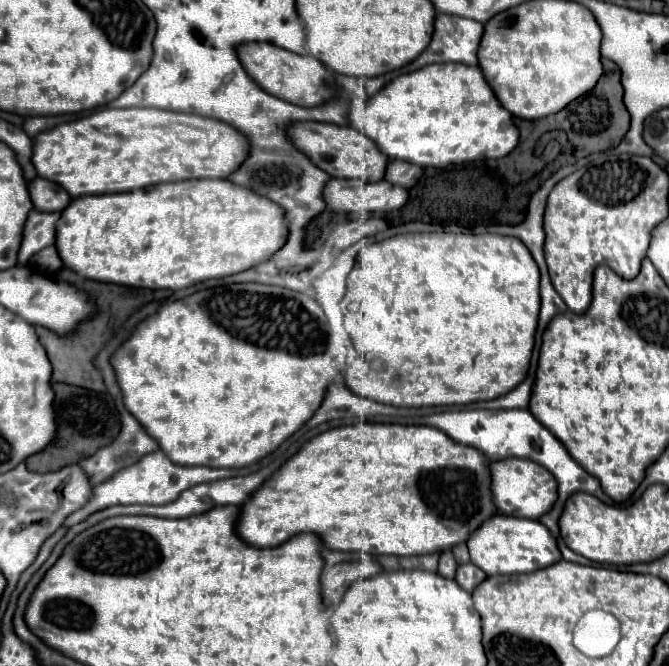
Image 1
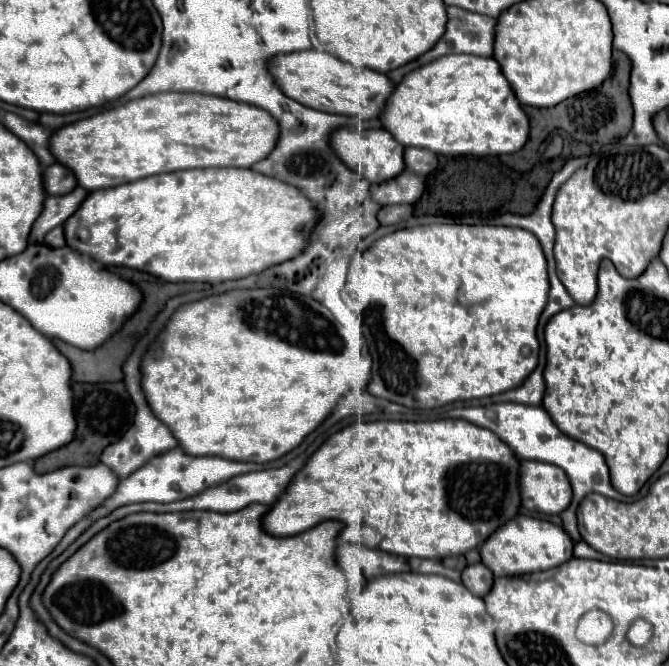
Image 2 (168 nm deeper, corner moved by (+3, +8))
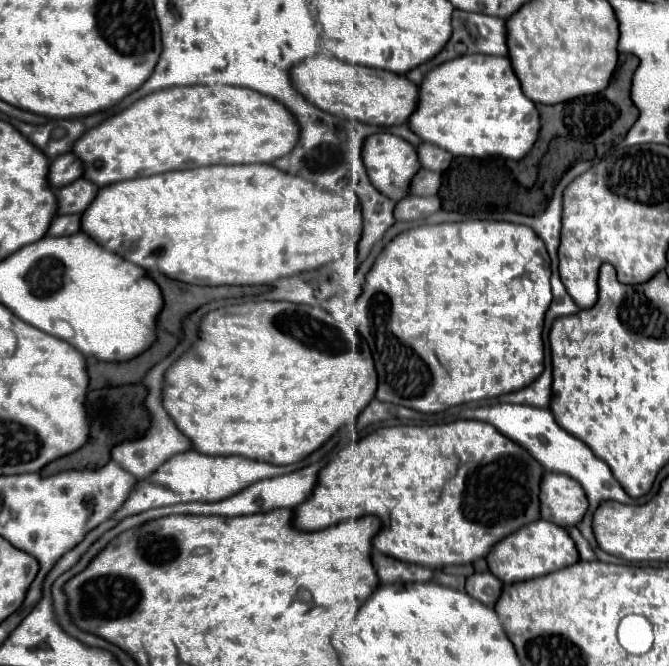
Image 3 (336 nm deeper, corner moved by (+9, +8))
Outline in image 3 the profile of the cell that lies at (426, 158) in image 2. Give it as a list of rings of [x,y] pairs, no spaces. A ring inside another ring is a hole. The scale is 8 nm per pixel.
[[[421,143],[417,147],[417,157],[419,157],[421,167],[429,171],[445,171],[451,163],[451,155],[447,151],[429,143]]]

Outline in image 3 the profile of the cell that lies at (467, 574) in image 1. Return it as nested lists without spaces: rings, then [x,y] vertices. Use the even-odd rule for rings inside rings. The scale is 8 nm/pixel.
[[[473,573],[467,577],[467,583],[465,583],[465,591],[489,607],[493,607],[493,603],[497,601],[501,587],[503,583],[491,573]]]

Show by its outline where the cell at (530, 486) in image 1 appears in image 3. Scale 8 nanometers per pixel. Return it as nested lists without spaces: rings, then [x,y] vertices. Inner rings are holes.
[[[545,473],[541,479],[539,515],[545,521],[557,523],[559,527],[575,525],[587,511],[585,493],[567,475]]]

